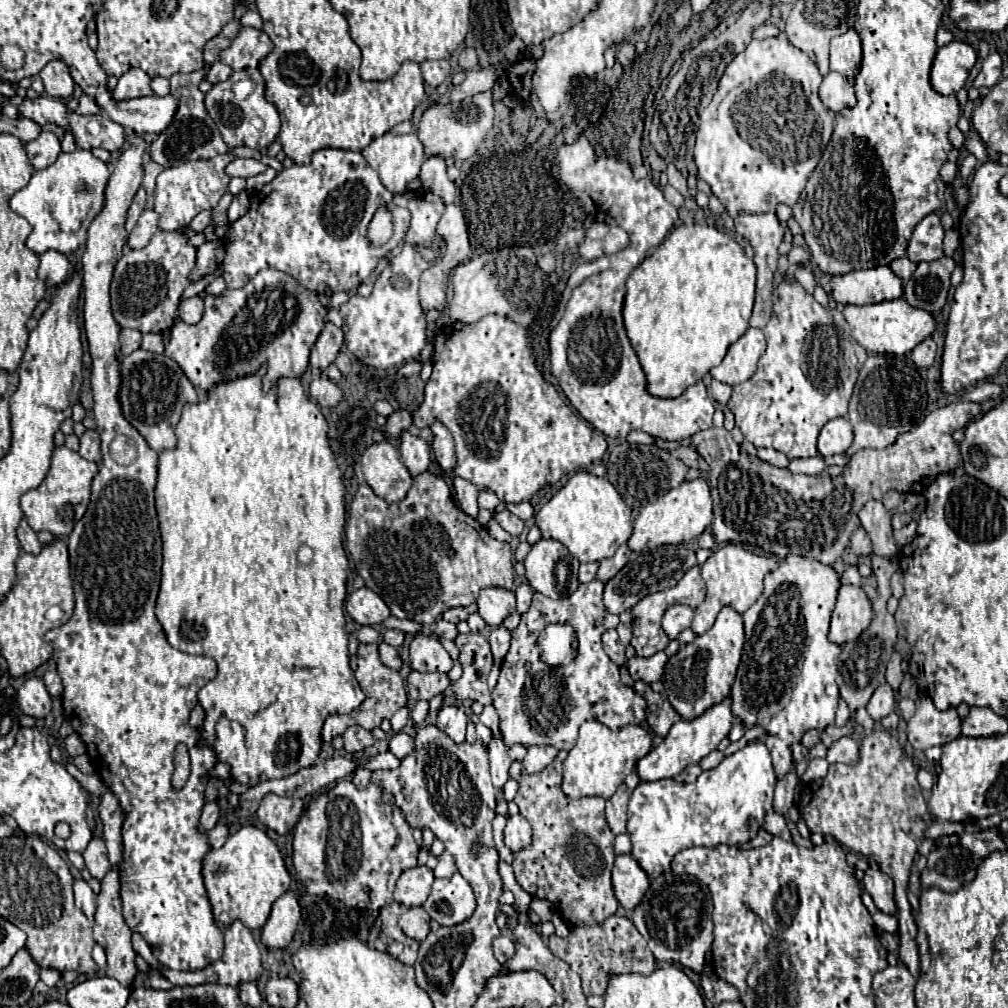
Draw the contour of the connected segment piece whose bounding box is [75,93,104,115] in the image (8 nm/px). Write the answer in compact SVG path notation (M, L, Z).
M85 93L79 98L79 105L75 111L80 115L98 115L100 113L104 115L96 102Z

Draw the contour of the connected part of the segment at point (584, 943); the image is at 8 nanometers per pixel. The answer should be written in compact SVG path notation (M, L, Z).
M608 917L594 927L574 927L568 937L548 937L550 951L564 959L582 979L584 995L604 995L608 981L618 973L650 975L656 969L656 959L648 949L644 937L638 933L628 917Z

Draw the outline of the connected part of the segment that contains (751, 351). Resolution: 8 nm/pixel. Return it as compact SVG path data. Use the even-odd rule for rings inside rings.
M748 329L736 343L730 345L724 361L710 371L716 381L736 385L752 377L758 359L766 351L766 339L760 329Z

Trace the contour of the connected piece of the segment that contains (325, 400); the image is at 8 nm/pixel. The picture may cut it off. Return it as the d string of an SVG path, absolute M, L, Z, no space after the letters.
M320 377L314 379L310 383L310 397L320 405L320 407L334 407L340 399L342 399L342 391L338 389L338 385L334 381L330 381L328 377Z

